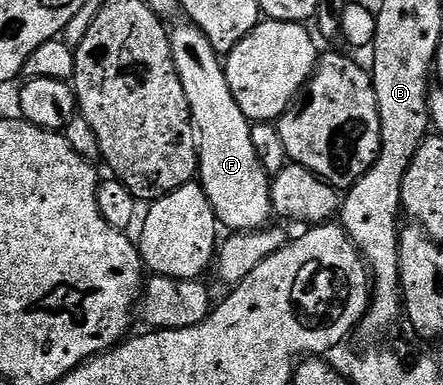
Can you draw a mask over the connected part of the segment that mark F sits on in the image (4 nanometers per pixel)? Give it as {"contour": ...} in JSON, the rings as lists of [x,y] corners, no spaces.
{"contour":[[[185,24],[170,33],[170,46],[196,130],[197,176],[200,178],[202,190],[208,195],[214,208],[214,214],[218,216],[219,222],[225,228],[227,225],[230,231],[261,231],[271,224],[270,217],[272,218],[274,213],[274,204],[270,198],[271,174],[264,171],[264,167],[256,155],[256,147],[252,147],[250,138],[252,123],[244,115],[244,111],[240,111],[240,103],[236,103],[236,99],[232,95],[232,87],[228,87],[223,58],[215,51],[212,43],[202,34],[197,25]]]}

